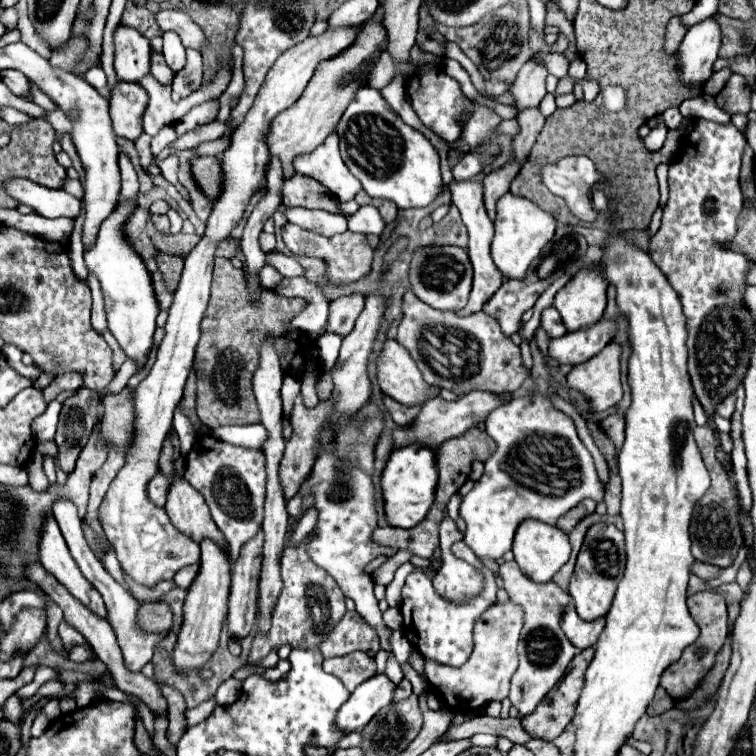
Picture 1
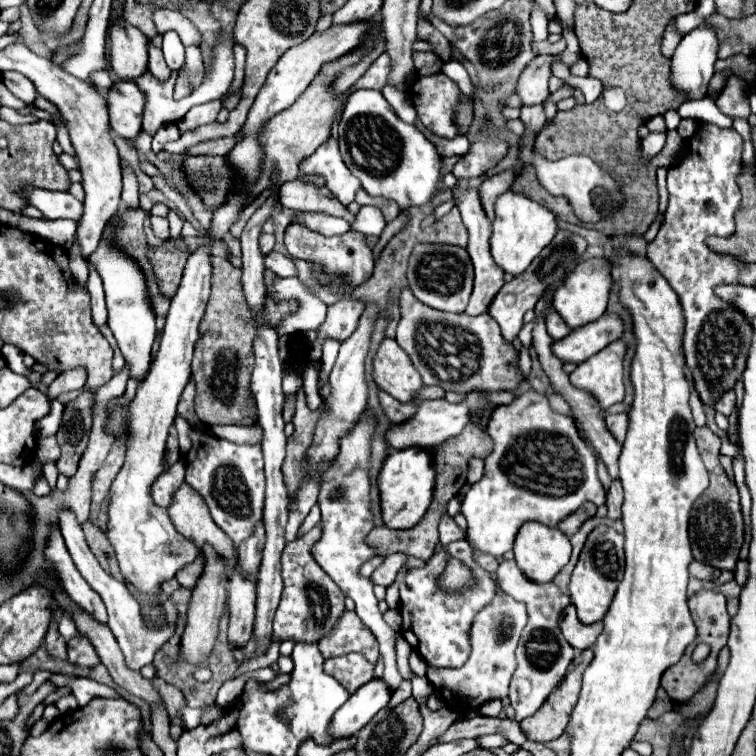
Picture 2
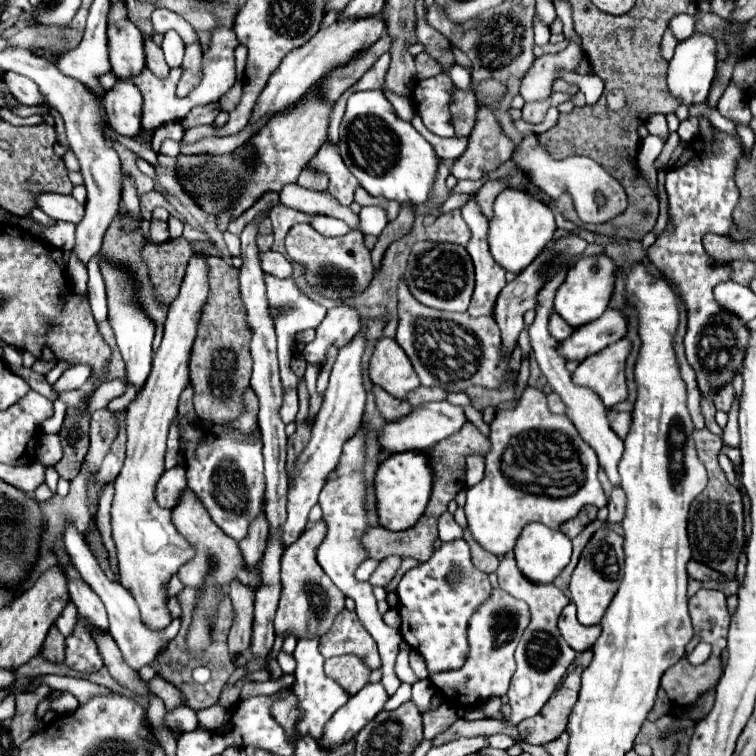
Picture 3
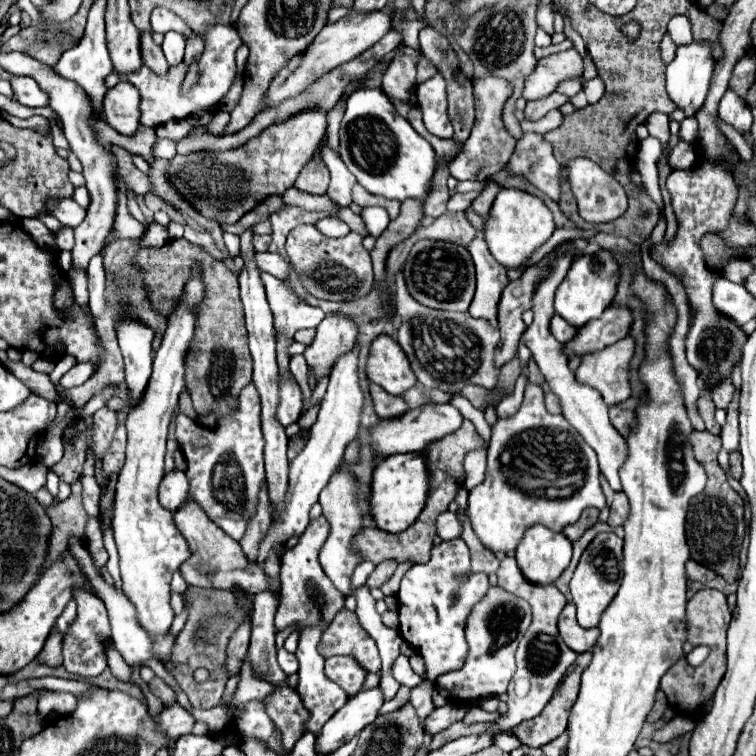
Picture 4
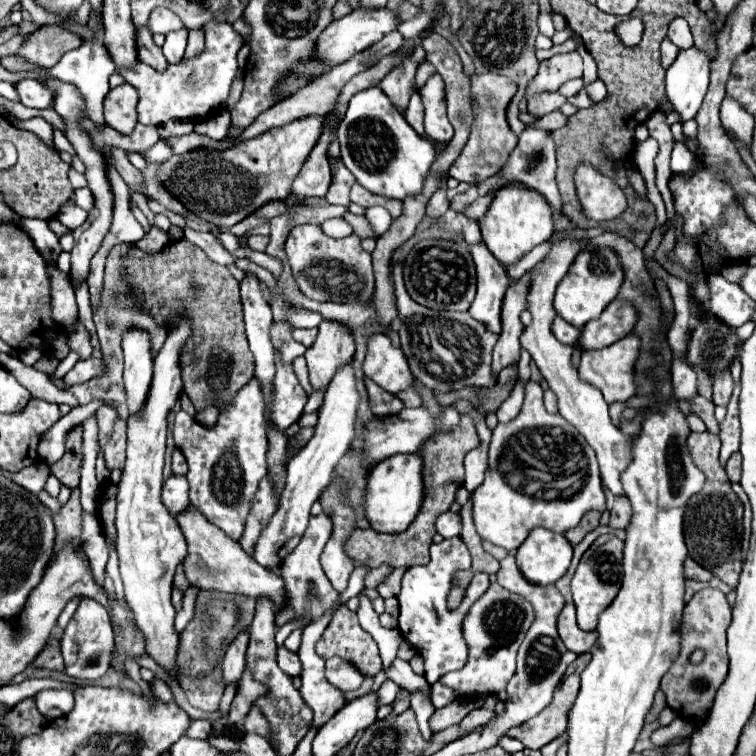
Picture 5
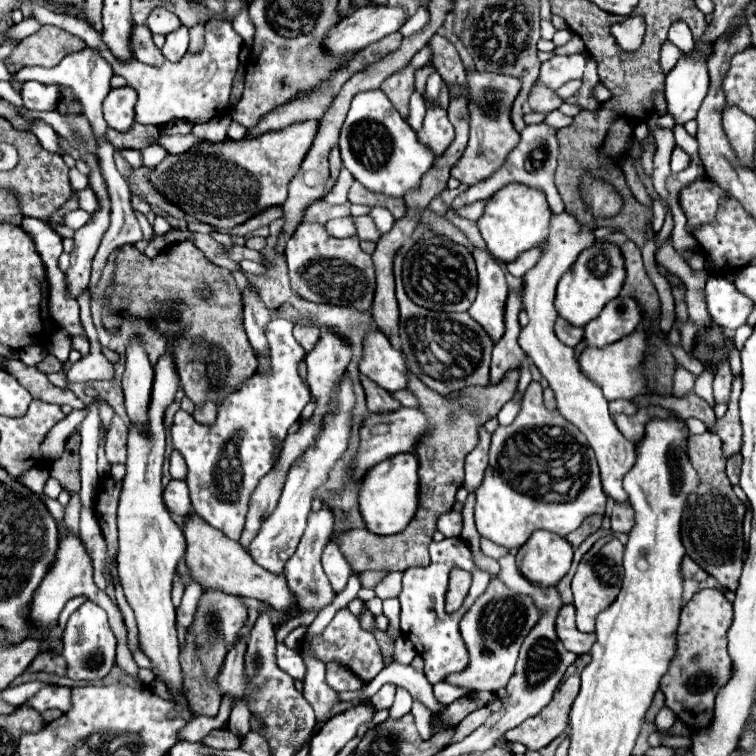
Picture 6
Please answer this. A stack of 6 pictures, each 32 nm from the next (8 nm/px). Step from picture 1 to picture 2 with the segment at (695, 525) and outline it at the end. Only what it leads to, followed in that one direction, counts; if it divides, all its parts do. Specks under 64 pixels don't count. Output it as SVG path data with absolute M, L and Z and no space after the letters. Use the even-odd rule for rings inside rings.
M708 426L696 428L694 438L696 438L700 456L706 464L706 470L710 474L710 486L694 502L692 516L690 516L690 540L692 540L692 554L694 554L694 562L690 564L690 576L696 576L700 580L714 580L718 576L718 572L714 568L732 570L736 566L738 552L744 544L744 522L742 522L738 488L734 482L728 480L728 476L718 460L720 438ZM700 562L704 562L704 564L700 564ZM706 564L710 564L710 566L706 566Z

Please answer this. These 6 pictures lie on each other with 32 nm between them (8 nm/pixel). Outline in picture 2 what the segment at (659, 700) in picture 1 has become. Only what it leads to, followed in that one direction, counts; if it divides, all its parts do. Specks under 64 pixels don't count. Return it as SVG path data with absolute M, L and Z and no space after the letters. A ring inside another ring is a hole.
M658 688L656 700L654 700L652 708L648 710L648 718L658 718L658 716L662 716L664 712L668 712L670 708L674 708L674 702L668 698L668 694L666 694L662 688Z

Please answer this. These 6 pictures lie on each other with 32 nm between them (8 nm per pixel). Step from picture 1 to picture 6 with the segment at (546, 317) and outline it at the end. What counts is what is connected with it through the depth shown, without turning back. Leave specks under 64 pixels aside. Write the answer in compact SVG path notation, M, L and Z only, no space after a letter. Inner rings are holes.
M558 316L556 324L554 324L554 332L556 332L556 336L558 336L560 342L564 342L566 346L572 346L574 348L574 346L580 344L582 334L584 334L584 328L576 328L576 326L568 324L564 318Z

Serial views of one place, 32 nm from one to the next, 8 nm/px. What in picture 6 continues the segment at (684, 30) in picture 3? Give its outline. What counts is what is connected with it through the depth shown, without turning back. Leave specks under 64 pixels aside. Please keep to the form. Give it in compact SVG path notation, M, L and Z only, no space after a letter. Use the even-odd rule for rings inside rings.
M672 24L670 32L668 32L668 40L672 44L676 44L682 52L688 52L688 50L694 48L694 40L692 40L690 28L678 28L678 24Z

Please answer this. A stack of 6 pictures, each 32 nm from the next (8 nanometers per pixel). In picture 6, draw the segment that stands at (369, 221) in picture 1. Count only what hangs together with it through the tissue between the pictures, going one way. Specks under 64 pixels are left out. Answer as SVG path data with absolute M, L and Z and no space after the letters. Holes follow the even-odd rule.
M374 206L374 208L370 208L370 216L372 216L372 220L374 220L378 232L382 232L382 234L388 232L388 230L392 228L392 224L394 224L392 214L390 214L386 208L382 208L382 206Z

